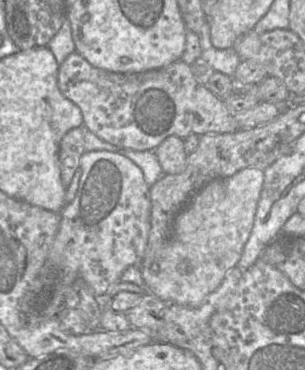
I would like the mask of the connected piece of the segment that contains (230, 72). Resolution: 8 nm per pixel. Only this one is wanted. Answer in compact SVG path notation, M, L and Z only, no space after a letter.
M207 20L197 35L200 42L201 58L203 58L214 71L233 77L237 66L242 61L234 49L216 49L211 44L210 26Z

